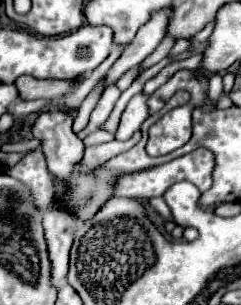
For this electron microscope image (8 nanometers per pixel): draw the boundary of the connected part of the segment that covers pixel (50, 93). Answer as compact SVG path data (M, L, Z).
M18 77L16 89L20 93L22 101L30 99L54 99L68 91L72 91L72 81L60 81L60 79L36 79L36 77Z

